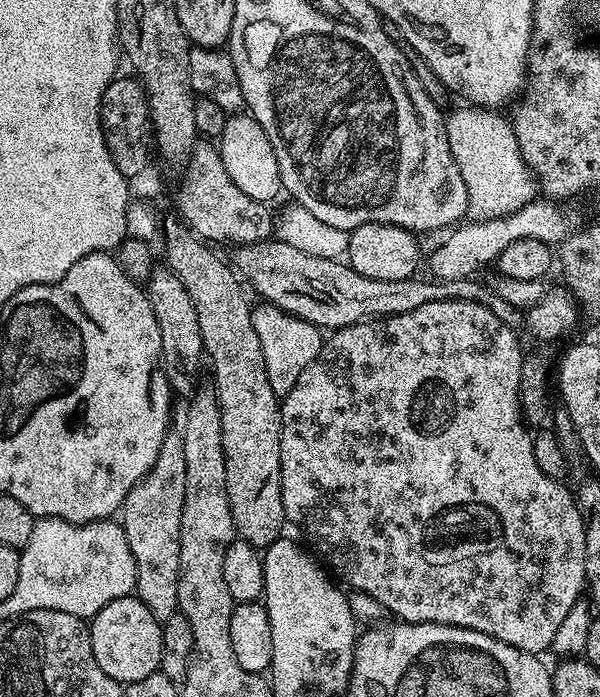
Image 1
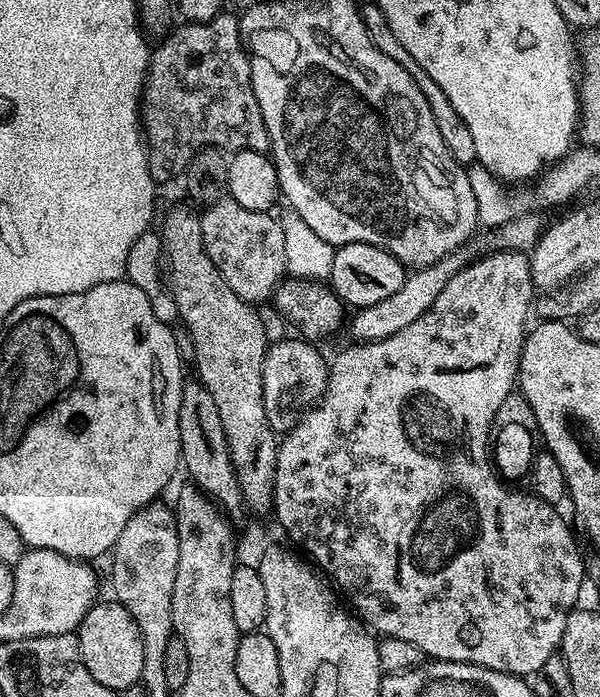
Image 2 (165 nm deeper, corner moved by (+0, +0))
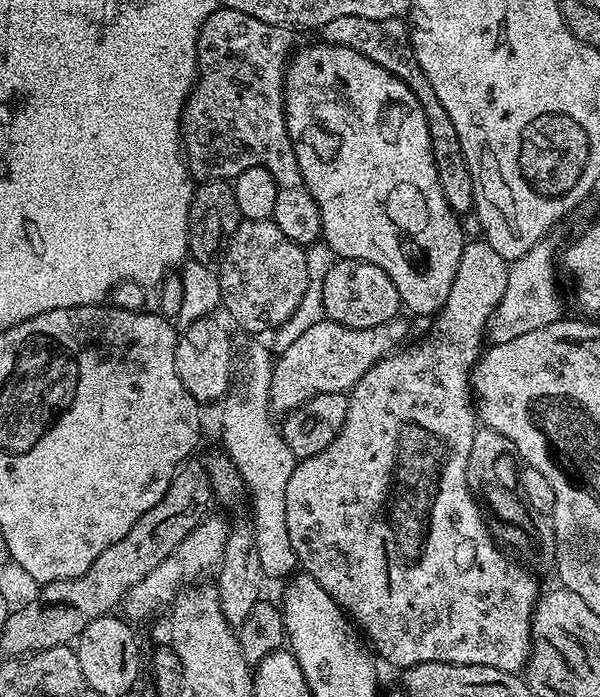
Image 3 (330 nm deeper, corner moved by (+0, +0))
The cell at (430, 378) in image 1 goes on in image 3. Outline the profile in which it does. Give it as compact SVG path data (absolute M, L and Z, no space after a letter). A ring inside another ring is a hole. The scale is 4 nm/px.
M477 238L473 244L472 241L465 243L462 258L458 262L458 274L454 274L454 286L450 286L450 298L446 298L434 317L436 329L432 332L432 341L429 344L420 344L417 348L405 347L393 352L391 356L383 356L377 364L370 366L370 370L366 370L366 374L362 374L359 382L350 389L346 422L338 438L334 438L334 442L330 442L330 446L326 446L322 454L300 460L294 474L290 474L290 482L286 484L284 491L286 534L290 534L290 546L296 555L297 565L314 577L355 621L359 631L378 653L379 659L393 664L397 670L409 668L418 662L454 662L494 666L494 670L519 673L527 665L528 654L532 650L532 612L542 595L542 588L536 585L536 580L527 572L527 567L519 568L508 561L509 553L501 547L490 528L488 532L484 525L485 513L472 489L468 487L470 446L474 446L474 434L478 427L472 370L485 347L490 318L502 302L502 294L506 294L508 266L509 261L504 260L502 254L498 254L498 250L494 250L483 239Z

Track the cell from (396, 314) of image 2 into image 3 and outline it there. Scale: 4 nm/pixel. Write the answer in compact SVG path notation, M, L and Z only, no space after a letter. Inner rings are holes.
M403 318L382 322L382 326L351 328L322 319L302 333L291 346L275 357L269 402L276 414L291 414L318 394L347 393L383 356L391 356L405 343L408 324Z

